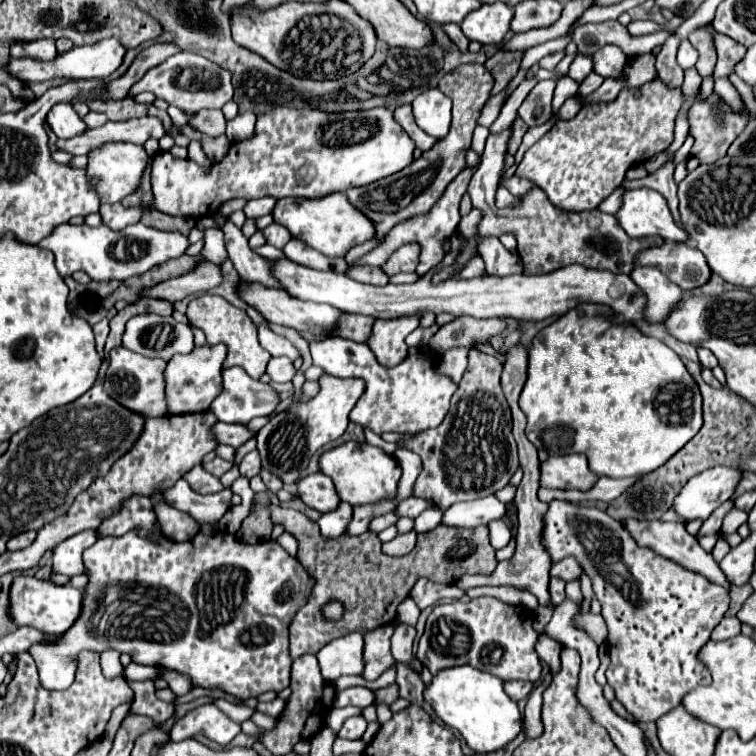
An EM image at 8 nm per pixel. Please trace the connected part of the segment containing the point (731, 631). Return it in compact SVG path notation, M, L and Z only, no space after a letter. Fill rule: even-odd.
M724 617L712 631L712 641L726 641L740 635L740 625L742 623L736 617Z

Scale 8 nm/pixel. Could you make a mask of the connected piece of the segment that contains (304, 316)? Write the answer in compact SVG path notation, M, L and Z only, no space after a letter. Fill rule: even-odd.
M238 279L238 287L236 287L238 297L254 307L258 313L262 313L262 317L268 323L274 325L286 325L286 327L294 327L296 331L310 331L310 333L326 333L326 329L330 329L332 325L336 325L340 311L332 309L330 305L316 305L316 303L308 303L308 301L300 301L296 297L290 297L288 293L284 293L282 289L272 289L272 287L264 287L260 283L252 283L252 281L244 281Z

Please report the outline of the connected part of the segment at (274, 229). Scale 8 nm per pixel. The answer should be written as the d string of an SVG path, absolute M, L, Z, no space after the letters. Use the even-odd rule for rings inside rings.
M276 223L268 225L262 233L264 233L264 237L266 237L266 243L268 243L268 245L274 245L274 247L278 247L278 249L284 249L284 245L292 239L290 233L288 233L288 229L284 229L282 225L276 225Z

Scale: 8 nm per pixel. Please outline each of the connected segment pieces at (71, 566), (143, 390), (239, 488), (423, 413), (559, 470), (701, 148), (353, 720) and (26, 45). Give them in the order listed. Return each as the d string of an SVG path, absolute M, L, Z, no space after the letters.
M84 531L68 541L62 541L52 551L52 571L62 575L84 575L86 569L82 563L82 553L94 543L96 531Z
M116 347L110 353L110 367L104 377L104 391L122 407L126 407L136 415L142 415L144 419L162 417L168 411L166 397L164 397L164 385L166 385L164 369L166 369L166 363L160 359L148 359L132 353L130 349Z
M238 477L238 479L232 483L232 491L234 491L234 493L238 493L238 495L242 497L242 503L246 503L246 505L248 505L248 503L252 501L250 497L254 495L254 491L250 489L250 481L248 481L248 479Z
M342 337L312 343L310 353L314 365L320 365L328 375L364 379L364 393L352 409L350 419L362 427L372 429L378 435L388 431L420 433L438 427L448 411L450 397L456 391L456 383L448 375L438 373L436 361L426 357L424 351L418 351L418 347L410 347L408 357L396 367L380 365L368 345L360 345Z
M584 455L548 457L540 465L540 487L548 489L590 489L598 477L588 469Z
M712 93L712 97L706 103L694 103L690 109L690 133L694 135L694 147L690 151L692 157L698 157L702 163L716 163L722 159L730 147L730 143L736 139L736 133L744 129L744 125L750 121L748 111L742 115L734 115L732 109L722 103L722 109L726 111L724 123L718 123L712 107L718 101L718 95Z
M350 717L350 719L344 721L342 729L338 731L338 737L342 737L342 739L360 739L364 735L366 727L368 727L368 723L366 723L364 717Z
M36 39L36 41L22 41L20 45L18 43L12 43L10 47L10 53L14 57L40 57L40 59L52 59L56 57L56 47L54 47L54 39Z

